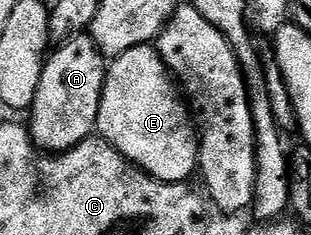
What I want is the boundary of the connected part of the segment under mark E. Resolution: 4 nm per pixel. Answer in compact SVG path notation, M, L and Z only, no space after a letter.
M152 43L140 44L127 50L122 56L117 56L111 60L105 73L105 85L101 91L101 101L99 102L99 114L97 115L96 131L99 133L100 139L106 140L111 147L121 153L130 164L138 167L141 171L146 172L149 176L153 176L157 180L162 180L168 184L183 184L190 178L189 175L198 171L197 162L197 146L199 137L195 131L194 121L191 119L190 109L187 107L186 101L179 95L178 85L175 83L174 77L171 75L165 63L162 62L161 56L157 53L156 47Z

